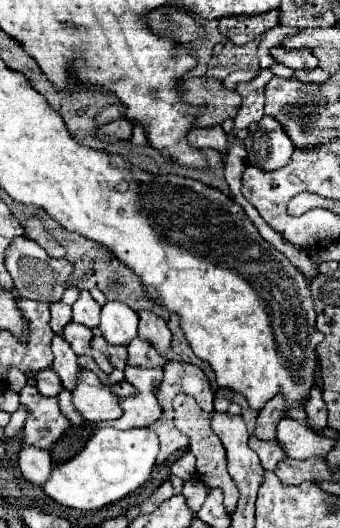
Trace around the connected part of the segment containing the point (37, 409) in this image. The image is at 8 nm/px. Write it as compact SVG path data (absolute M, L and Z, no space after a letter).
M25 385L19 391L19 401L29 413L23 425L23 447L35 445L39 449L51 449L51 445L69 429L69 421L59 411L57 397L43 397L37 387Z

